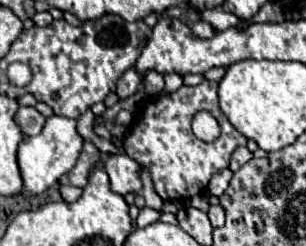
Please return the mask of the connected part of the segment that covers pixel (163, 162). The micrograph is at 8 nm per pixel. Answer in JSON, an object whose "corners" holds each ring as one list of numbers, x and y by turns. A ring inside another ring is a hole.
{"corners":[[203,81,195,87,181,85,173,93,147,97,143,107,135,113,135,123,123,139,123,151,139,165,149,169,155,193,163,201,185,201,203,193,211,175,229,167,233,151,241,145,247,145,249,141,229,123,229,119,219,109,217,89,217,81],[199,111,209,111,221,127,221,135,211,143,197,139,191,131,191,121]]}

